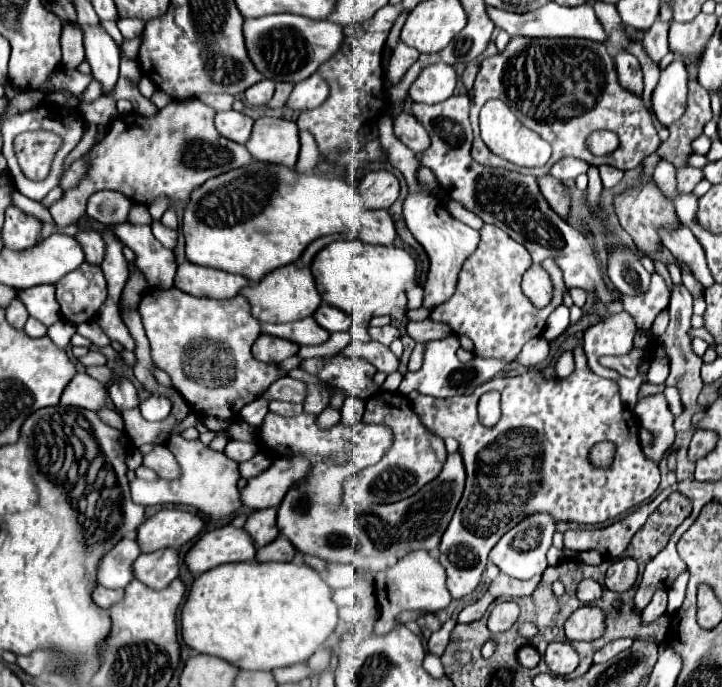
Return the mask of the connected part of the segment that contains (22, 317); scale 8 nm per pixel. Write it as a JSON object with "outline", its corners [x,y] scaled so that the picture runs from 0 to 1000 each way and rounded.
{"outline":[[[21,432],[21,435],[12,441],[12,447],[10,447],[10,467],[18,470],[21,479],[29,479],[29,476],[35,473],[37,461],[40,461],[40,456],[37,456],[35,444],[29,441],[26,432]]]}

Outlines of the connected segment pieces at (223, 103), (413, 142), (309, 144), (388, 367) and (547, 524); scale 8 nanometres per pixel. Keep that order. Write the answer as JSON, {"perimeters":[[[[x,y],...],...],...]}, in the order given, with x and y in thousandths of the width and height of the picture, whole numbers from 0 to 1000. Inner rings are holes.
{"perimeters":[[[[287,135],[287,138],[276,138],[276,144],[287,153],[292,153],[295,159],[303,159],[303,162],[312,162],[312,159],[320,159],[320,150],[325,141],[320,138],[295,138],[295,135]]],[[[566,164],[544,170],[544,191],[547,191],[547,199],[555,208],[561,208],[578,229],[594,214],[594,197],[591,197],[591,191]]],[[[414,191],[414,199],[417,199],[417,226],[414,226],[414,234],[411,234],[409,246],[417,249],[417,252],[428,252],[442,237],[445,223],[442,223],[439,208],[436,208],[436,202],[428,191]]],[[[511,496],[511,499],[483,499],[481,508],[475,511],[478,517],[486,520],[503,520],[508,523],[522,540],[528,543],[544,543],[553,534],[553,523],[542,514],[539,505],[530,505],[522,496]]],[[[741,747],[724,755],[719,764],[713,764],[705,776],[699,776],[694,787],[683,796],[677,811],[694,828],[694,834],[713,843],[735,843],[741,837],[749,837],[758,828],[755,805],[763,796],[766,776],[769,776],[769,755],[760,753],[758,747]]]]}

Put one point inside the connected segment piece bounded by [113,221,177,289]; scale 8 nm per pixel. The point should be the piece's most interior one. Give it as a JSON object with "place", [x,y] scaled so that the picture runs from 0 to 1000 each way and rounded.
{"place":[212,377]}

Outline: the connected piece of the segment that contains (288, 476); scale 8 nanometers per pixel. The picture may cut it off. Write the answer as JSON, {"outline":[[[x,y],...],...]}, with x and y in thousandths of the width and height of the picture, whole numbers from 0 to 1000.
{"outline":[[[395,665],[384,668],[370,686],[348,694],[334,712],[334,732],[350,744],[384,738],[398,718],[398,712],[422,694],[428,674],[420,665]]]}

